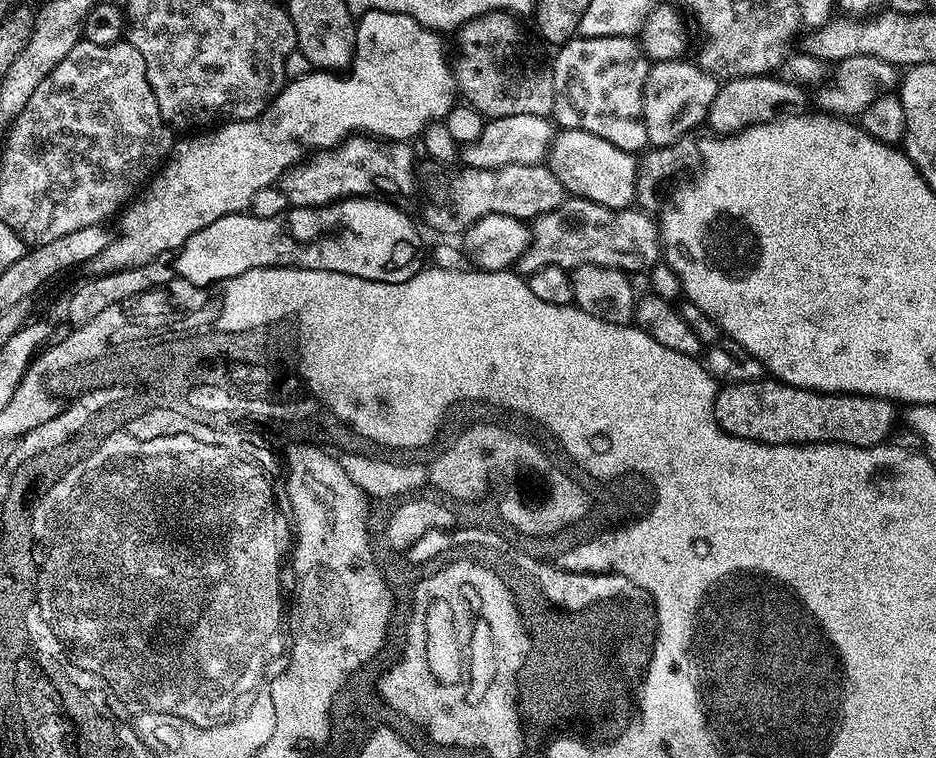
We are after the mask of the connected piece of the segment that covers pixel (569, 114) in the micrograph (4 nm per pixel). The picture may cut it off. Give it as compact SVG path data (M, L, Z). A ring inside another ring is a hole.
M580 36L559 45L556 61L550 64L554 82L551 119L561 129L586 130L606 138L614 146L633 154L649 147L644 121L644 87L650 61L633 37Z

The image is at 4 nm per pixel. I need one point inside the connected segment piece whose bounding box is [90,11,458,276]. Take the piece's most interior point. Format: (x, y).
(400, 80)

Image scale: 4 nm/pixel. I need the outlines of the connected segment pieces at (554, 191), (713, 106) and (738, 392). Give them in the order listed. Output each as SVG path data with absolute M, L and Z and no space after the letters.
M543 163L534 165L506 165L502 168L478 169L465 167L459 177L459 193L464 197L464 216L473 221L486 214L506 214L531 222L550 210L558 210L566 199L562 182Z
M775 75L771 76L747 76L737 80L723 81L717 87L714 94L714 102L710 102L710 110L706 121L707 127L712 127L717 137L729 138L736 136L737 133L743 133L755 124L768 124L771 120L779 120L785 116L798 116L809 111L808 96L799 83L791 84L788 80L776 80Z
M761 378L759 380L751 380L750 382L742 382L741 384L723 385L716 393L716 401L714 402L714 418L718 422L718 426L726 434L737 436L743 440L756 440L759 444L849 444L850 446L858 446L859 448L874 448L877 444L885 443L889 439L888 436L892 432L892 427L896 424L896 408L897 405L891 400L883 400L877 396L857 396L855 394L833 394L831 392L814 392L810 388L795 388L789 384L782 384L775 378Z

